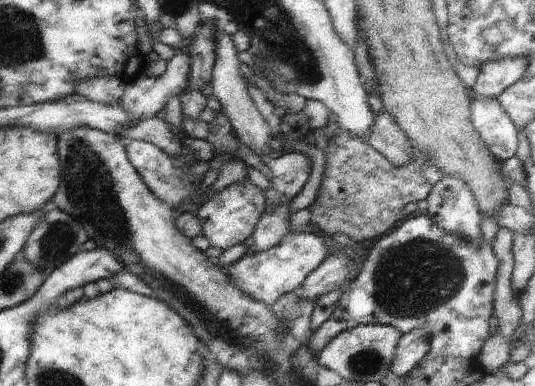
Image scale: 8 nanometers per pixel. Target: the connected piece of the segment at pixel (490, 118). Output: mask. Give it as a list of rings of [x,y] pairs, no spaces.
[[[472,95],[470,114],[473,128],[500,163],[515,156],[519,128],[509,118],[498,98]]]

